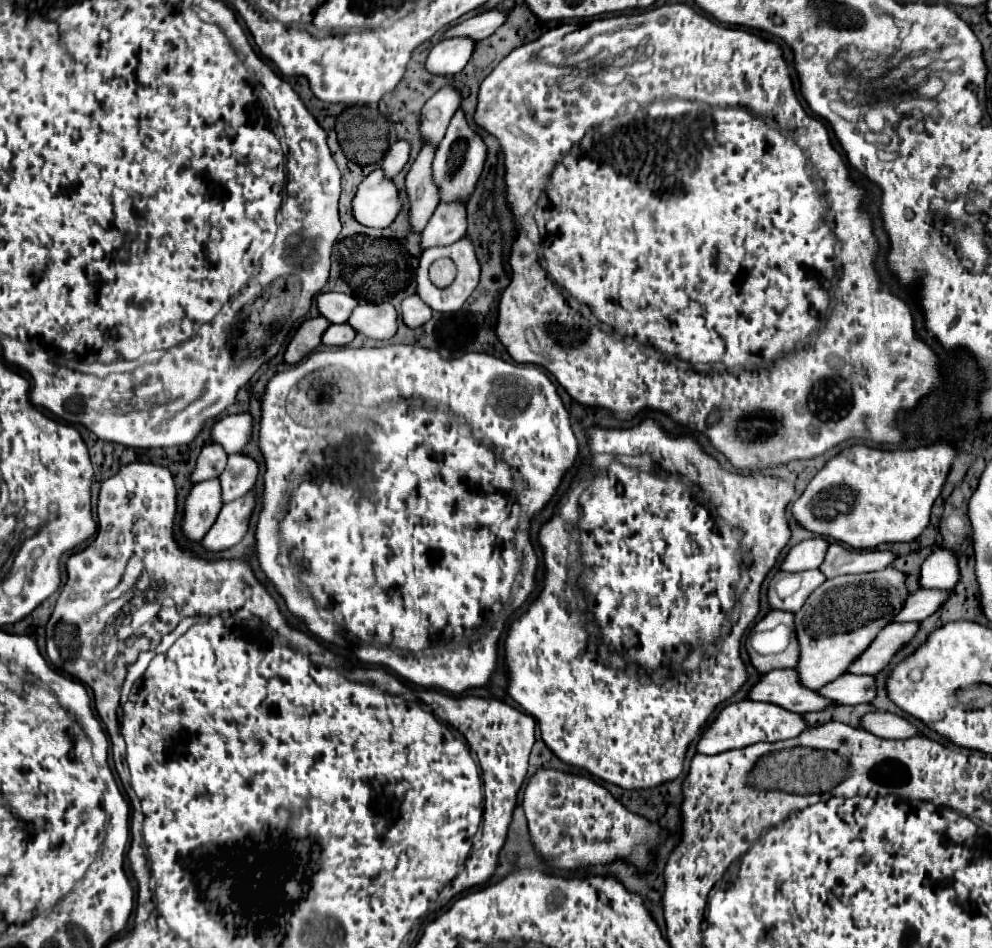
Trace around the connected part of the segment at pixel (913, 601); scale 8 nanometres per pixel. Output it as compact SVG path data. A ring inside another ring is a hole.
M919 589L919 591L915 591L913 595L907 597L901 611L891 617L891 623L923 621L925 617L935 613L935 609L939 609L939 605L943 605L943 597L947 597L947 591Z

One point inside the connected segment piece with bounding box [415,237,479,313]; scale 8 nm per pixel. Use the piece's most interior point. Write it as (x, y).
(450, 299)

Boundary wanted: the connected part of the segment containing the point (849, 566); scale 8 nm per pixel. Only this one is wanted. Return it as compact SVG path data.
M831 543L819 571L827 579L849 573L873 573L885 569L893 559L895 553L891 551L851 551L851 547Z

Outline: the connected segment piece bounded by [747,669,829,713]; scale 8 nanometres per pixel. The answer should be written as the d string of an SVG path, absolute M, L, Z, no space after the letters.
M777 669L771 673L765 673L749 691L751 701L763 701L779 705L793 713L809 713L809 711L821 711L827 705L821 697L815 697L813 691L799 687L799 681L795 681L795 669Z

